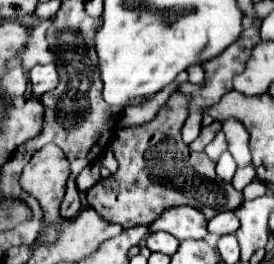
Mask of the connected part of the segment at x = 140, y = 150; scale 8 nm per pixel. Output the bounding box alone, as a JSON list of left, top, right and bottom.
[87,91,243,229]

